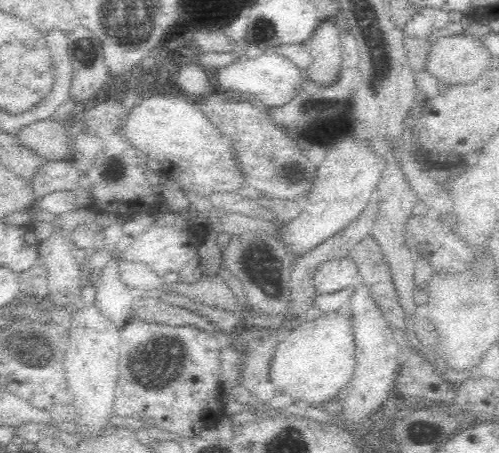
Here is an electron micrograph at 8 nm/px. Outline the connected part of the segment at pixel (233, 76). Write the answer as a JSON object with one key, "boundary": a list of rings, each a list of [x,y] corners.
{"boundary":[[[261,54],[257,58],[239,57],[234,64],[211,71],[213,84],[211,94],[221,94],[226,100],[234,100],[237,104],[249,103],[253,98],[268,110],[273,110],[295,100],[295,96],[303,88],[301,76],[299,70],[289,60],[277,54]]]}

